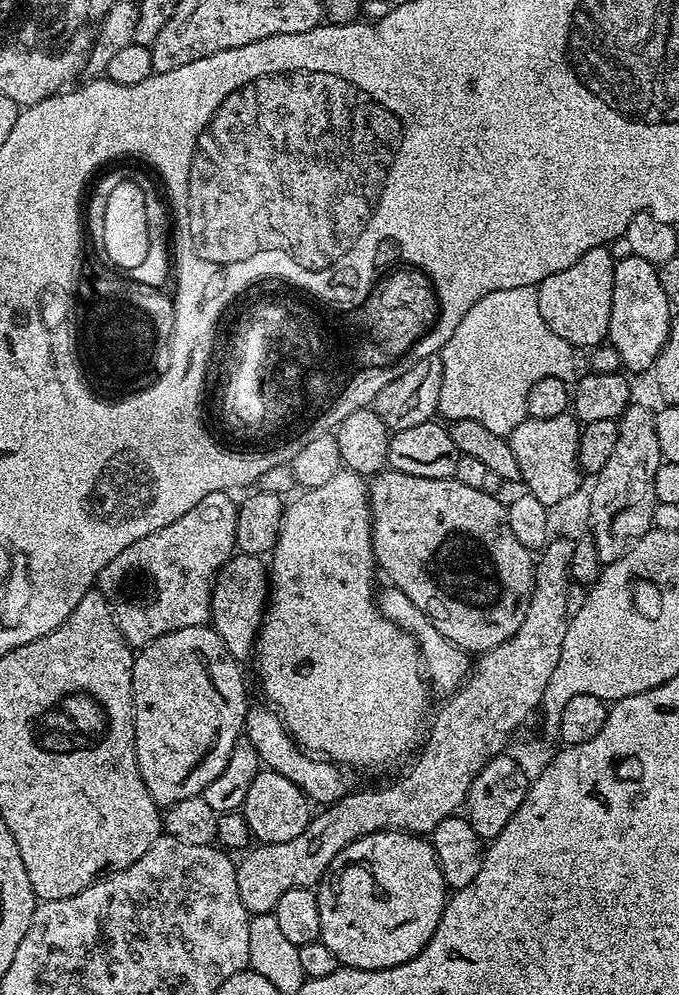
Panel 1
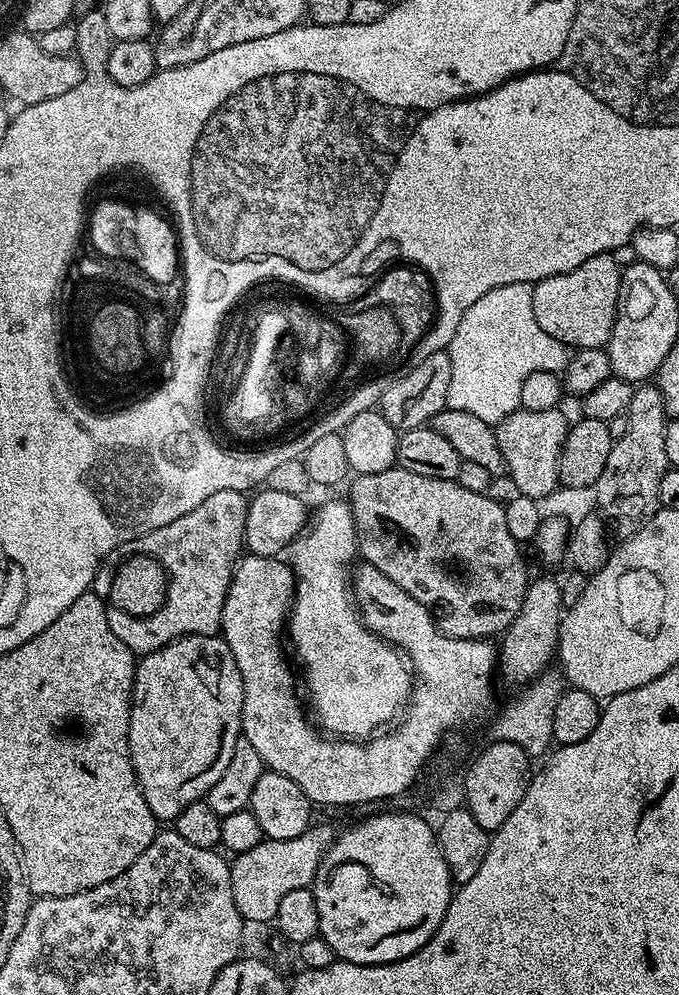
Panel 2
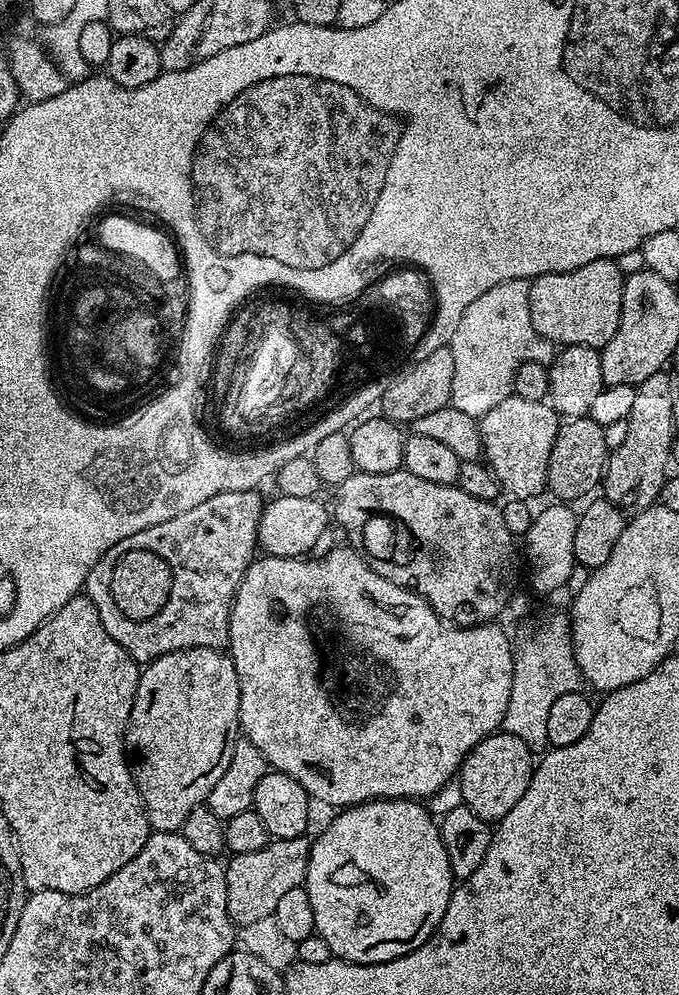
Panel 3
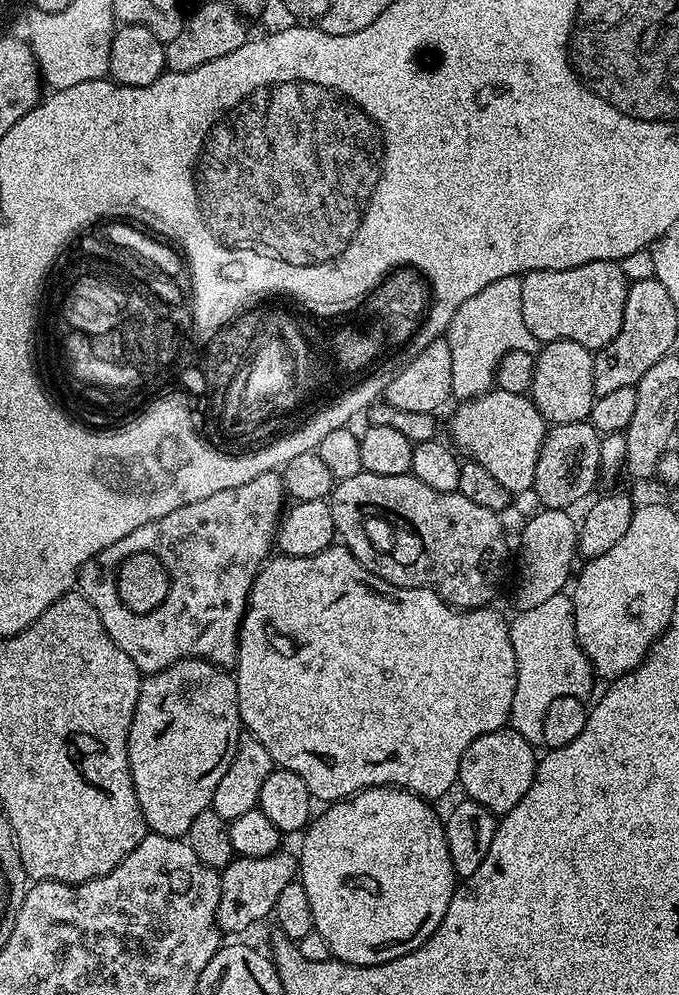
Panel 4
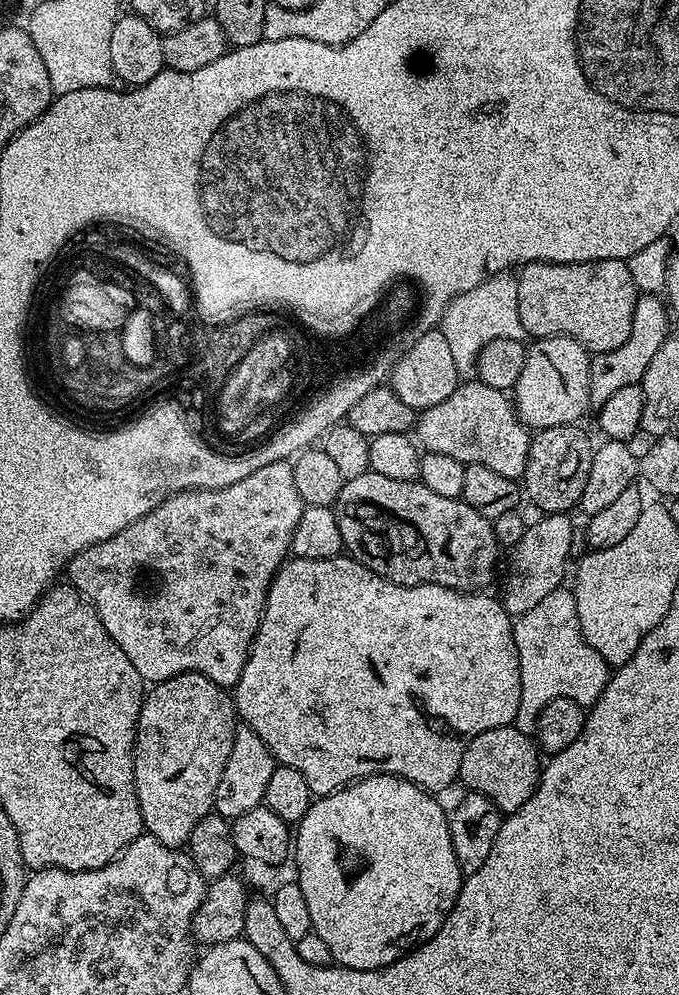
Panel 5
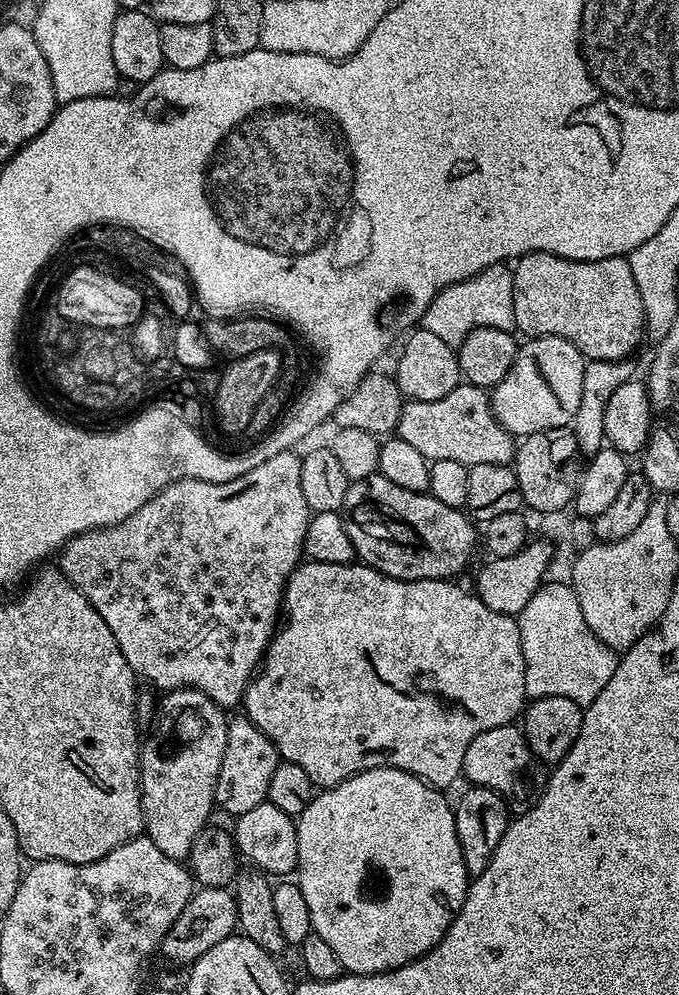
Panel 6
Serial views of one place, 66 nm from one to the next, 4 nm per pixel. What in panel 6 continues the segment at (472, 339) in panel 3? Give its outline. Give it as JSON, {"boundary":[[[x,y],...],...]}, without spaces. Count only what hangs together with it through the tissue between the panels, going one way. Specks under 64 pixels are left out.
{"boundary":[[[507,263],[495,264],[486,268],[477,276],[458,282],[455,291],[460,292],[460,308],[440,308],[439,303],[432,304],[424,315],[422,328],[442,338],[450,347],[459,349],[463,340],[476,328],[516,328],[514,318],[514,286],[512,268]]]}

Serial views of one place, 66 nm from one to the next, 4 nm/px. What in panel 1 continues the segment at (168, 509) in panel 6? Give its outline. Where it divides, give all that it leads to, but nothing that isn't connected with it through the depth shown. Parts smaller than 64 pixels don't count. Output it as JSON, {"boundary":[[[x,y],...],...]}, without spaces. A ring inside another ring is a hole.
{"boundary":[[[227,492],[206,494],[198,506],[182,514],[170,526],[162,526],[162,530],[154,530],[154,534],[146,534],[146,538],[138,538],[134,546],[126,546],[122,554],[118,554],[100,571],[98,591],[112,602],[112,613],[116,625],[120,628],[124,641],[139,650],[162,634],[170,634],[174,630],[182,630],[190,626],[204,626],[209,623],[212,614],[212,587],[216,584],[216,576],[225,562],[237,551],[236,547],[236,510],[237,501]],[[128,580],[136,580],[128,588]],[[129,592],[129,596],[128,596]]]}

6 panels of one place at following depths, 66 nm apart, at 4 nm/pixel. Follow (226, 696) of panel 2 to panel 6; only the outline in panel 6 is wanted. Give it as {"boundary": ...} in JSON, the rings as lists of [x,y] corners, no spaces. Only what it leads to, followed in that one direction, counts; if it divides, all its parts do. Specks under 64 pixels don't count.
{"boundary":[[[173,688],[161,696],[164,697],[158,700],[158,711],[154,716],[156,729],[152,737],[149,740],[147,737],[140,746],[140,801],[144,811],[144,832],[148,840],[166,854],[166,858],[184,862],[190,854],[190,846],[194,846],[194,838],[209,823],[208,815],[214,812],[218,770],[222,766],[222,754],[226,754],[230,716],[197,688]]]}

